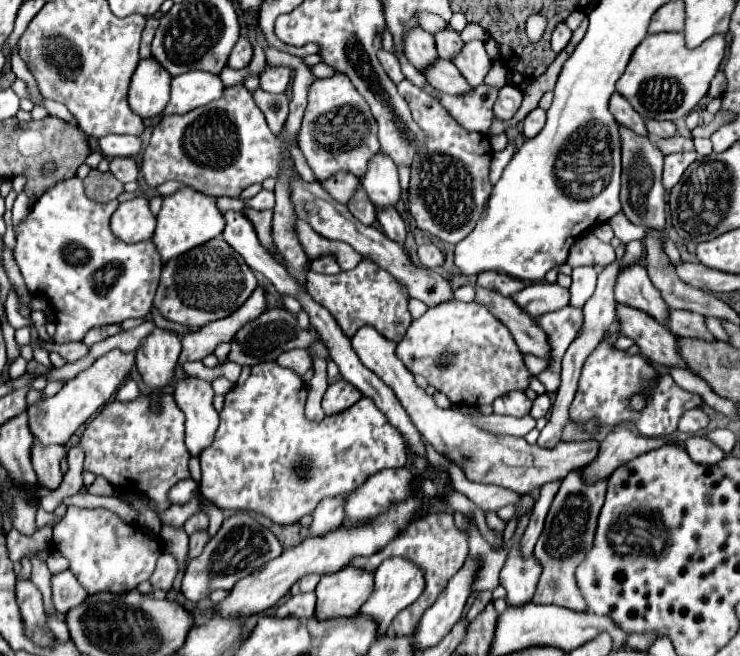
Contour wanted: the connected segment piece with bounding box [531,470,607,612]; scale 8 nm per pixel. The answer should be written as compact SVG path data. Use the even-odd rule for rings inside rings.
M581 470L569 474L569 478L563 480L551 504L551 510L545 518L545 528L535 544L535 558L541 562L542 574L531 602L555 604L575 612L587 610L587 602L581 598L581 592L577 590L575 568L583 562L585 554L593 546L597 518L605 500L605 490L607 490L607 480L597 480L595 484L589 484L583 478Z

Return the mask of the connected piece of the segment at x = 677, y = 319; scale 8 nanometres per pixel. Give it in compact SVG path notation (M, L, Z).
M669 310L669 326L667 326L675 336L681 338L697 338L705 342L717 340L705 326L705 316L693 314L687 310Z

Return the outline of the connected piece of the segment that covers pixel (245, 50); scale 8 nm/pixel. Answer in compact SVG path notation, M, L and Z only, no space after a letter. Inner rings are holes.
M241 36L241 38L237 40L237 46L233 46L233 50L231 50L231 54L229 54L227 66L229 66L229 68L235 68L235 70L247 68L249 62L251 62L251 56L253 56L251 44L249 44L249 40L247 40L245 36Z

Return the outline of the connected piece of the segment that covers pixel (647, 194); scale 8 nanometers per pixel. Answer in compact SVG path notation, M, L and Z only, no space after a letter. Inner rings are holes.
M619 126L621 142L623 142L623 186L621 186L621 204L623 214L643 228L665 230L665 190L661 184L663 170L663 154L659 148L649 142L649 138L637 136L633 130Z

